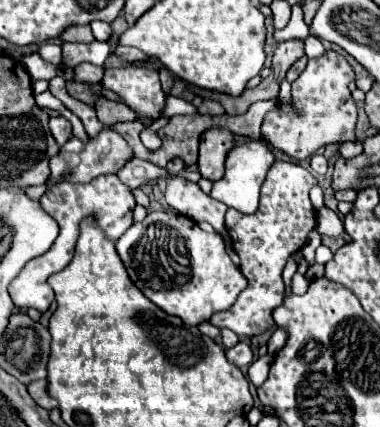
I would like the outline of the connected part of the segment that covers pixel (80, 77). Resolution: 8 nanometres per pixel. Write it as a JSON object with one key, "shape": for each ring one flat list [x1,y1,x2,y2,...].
{"shape":[[82,62,74,68,74,80,80,84,96,84,102,80,102,76,104,76,104,68,88,62]]}

